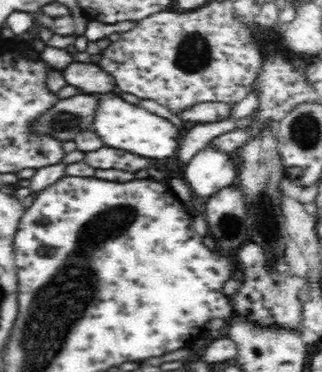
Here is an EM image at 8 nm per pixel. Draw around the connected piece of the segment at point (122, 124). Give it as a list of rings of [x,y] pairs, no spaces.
[[[115,92],[102,94],[99,97],[98,108],[92,123],[92,129],[98,132],[98,136],[104,140],[106,146],[112,148],[122,148],[146,158],[170,158],[178,152],[178,140],[183,136],[174,124],[162,116],[156,116],[155,113],[126,102],[125,99],[118,97]]]

